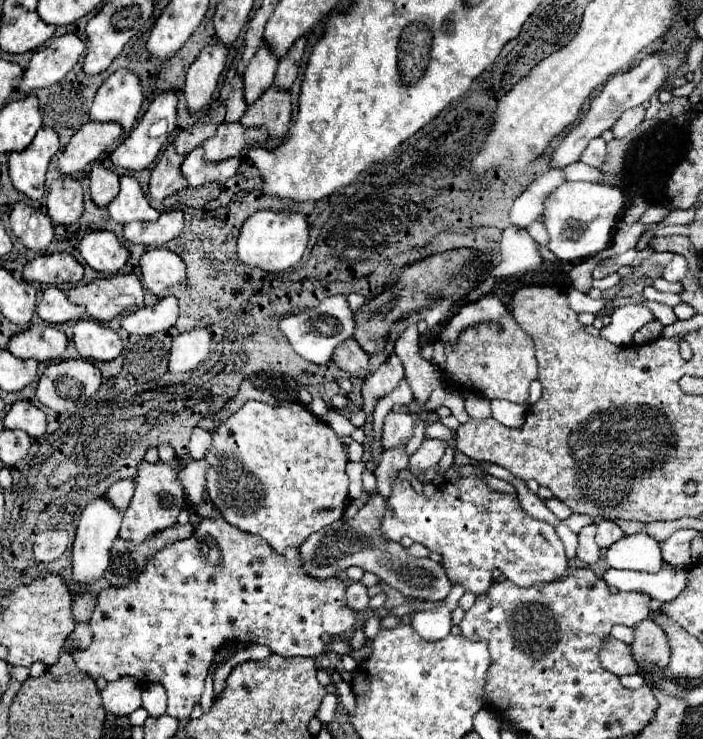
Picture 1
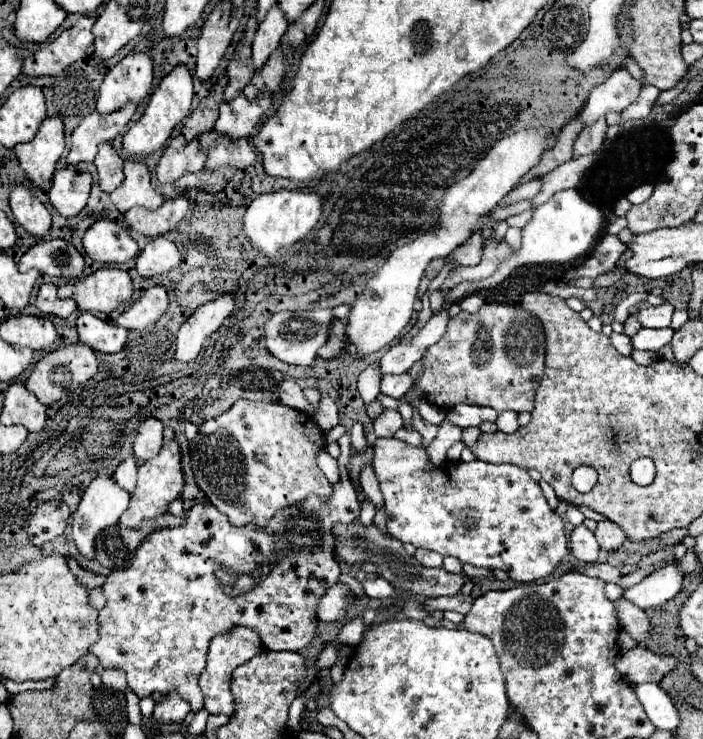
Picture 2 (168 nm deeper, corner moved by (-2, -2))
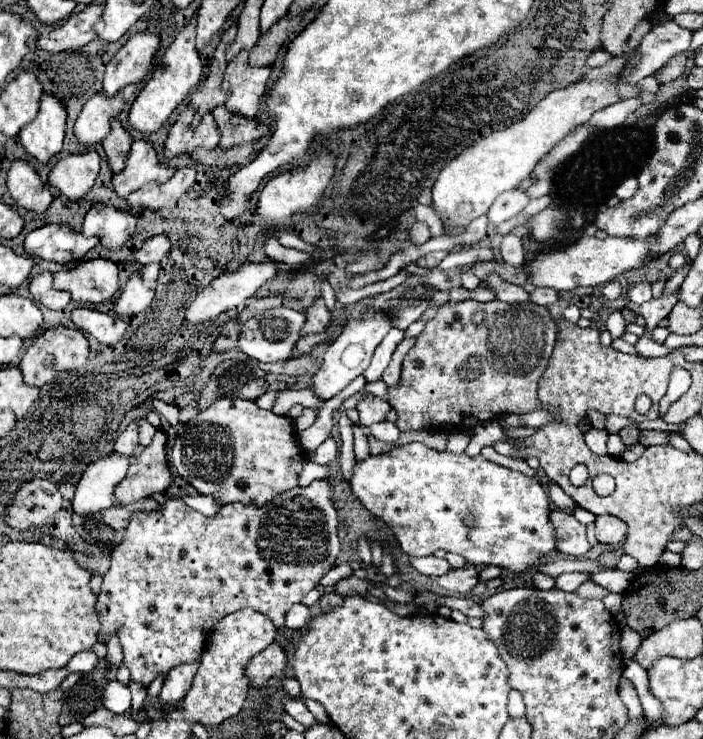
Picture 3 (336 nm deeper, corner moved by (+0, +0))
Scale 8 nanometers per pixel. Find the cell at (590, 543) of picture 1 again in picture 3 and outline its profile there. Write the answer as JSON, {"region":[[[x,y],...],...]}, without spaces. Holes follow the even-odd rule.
{"region":[[[552,510],[550,520],[558,536],[558,552],[570,556],[584,556],[592,548],[586,538],[586,526],[580,524],[570,512]]]}

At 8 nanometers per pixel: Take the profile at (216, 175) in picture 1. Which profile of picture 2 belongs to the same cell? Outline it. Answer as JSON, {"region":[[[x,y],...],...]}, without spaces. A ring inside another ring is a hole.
{"region":[[[210,130],[208,134],[200,134],[198,140],[200,148],[208,154],[208,170],[216,166],[234,166],[244,170],[256,162],[256,152],[250,148],[246,138],[240,138],[240,142],[232,142],[232,138],[224,138],[224,134],[216,134],[216,130]]]}

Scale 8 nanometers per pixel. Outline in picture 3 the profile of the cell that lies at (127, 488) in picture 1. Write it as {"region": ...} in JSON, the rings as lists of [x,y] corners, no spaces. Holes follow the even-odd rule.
{"region":[[[130,422],[128,428],[126,428],[126,430],[120,434],[120,438],[116,440],[116,452],[122,454],[122,456],[132,456],[136,446],[138,446],[138,432],[136,432],[134,422]]]}

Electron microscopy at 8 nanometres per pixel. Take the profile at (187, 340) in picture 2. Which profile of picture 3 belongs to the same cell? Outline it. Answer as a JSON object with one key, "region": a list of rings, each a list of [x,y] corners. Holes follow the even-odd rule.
{"region":[[[264,262],[264,264],[244,264],[240,266],[236,272],[226,272],[218,278],[214,278],[188,306],[186,306],[186,326],[196,326],[202,322],[208,322],[228,310],[238,308],[240,304],[244,304],[250,296],[254,296],[258,292],[258,288],[268,282],[274,272],[276,272],[276,264],[274,262]]]}

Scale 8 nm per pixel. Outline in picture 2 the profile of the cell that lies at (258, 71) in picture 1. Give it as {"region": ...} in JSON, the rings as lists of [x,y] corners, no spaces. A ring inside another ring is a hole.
{"region":[[[272,6],[272,10],[268,10],[266,18],[260,22],[254,42],[252,42],[252,62],[254,68],[260,70],[268,56],[276,50],[276,46],[280,44],[284,30],[288,26],[288,18],[284,18],[284,12],[280,10],[280,6]]]}

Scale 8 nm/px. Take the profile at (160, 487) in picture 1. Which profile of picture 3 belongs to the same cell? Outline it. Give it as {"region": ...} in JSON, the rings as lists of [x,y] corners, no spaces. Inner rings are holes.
{"region":[[[158,430],[152,444],[146,446],[144,452],[132,460],[126,478],[116,488],[118,504],[126,506],[146,496],[166,492],[170,488],[174,478],[166,462],[166,442],[168,436]]]}

